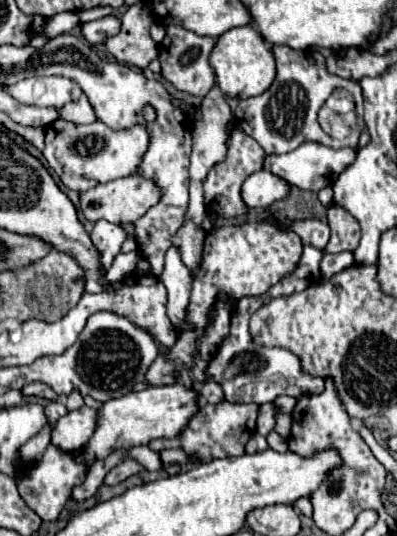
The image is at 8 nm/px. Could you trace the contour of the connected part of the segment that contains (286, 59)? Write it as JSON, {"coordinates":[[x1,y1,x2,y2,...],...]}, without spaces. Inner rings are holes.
{"coordinates":[[275,45,273,55,277,61,277,77,273,85,257,97,249,97,239,101,235,111,235,123,239,129,243,129,247,135,251,135,269,155,271,153,289,153,297,149,303,141,315,141,323,143,327,147,341,147,341,141,331,139,325,135,325,131,317,123,317,113,327,99,327,93,331,93,335,87,345,87,355,95,357,101,357,117,359,125,363,125,363,97,361,97,361,85,351,79,341,79,337,75,329,75,325,71,323,55,315,49,295,51,287,45]]}

